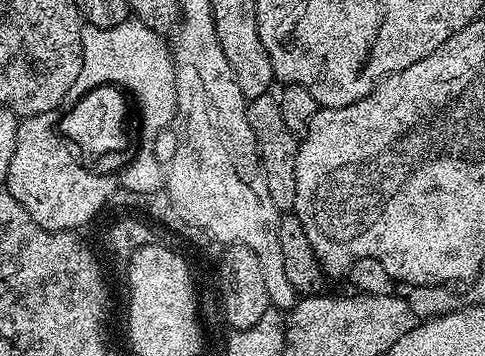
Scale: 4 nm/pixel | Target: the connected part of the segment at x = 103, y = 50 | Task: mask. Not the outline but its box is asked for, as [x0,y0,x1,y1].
[68,18,177,140]

